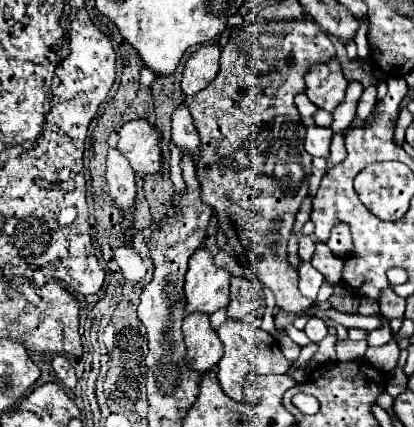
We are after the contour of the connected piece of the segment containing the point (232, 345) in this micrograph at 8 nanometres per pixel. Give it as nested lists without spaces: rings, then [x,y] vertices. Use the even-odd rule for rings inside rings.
[[[226,320],[218,328],[218,338],[224,344],[224,356],[218,362],[216,374],[220,380],[220,386],[226,396],[230,396],[236,402],[246,402],[244,386],[248,382],[248,376],[260,376],[260,374],[284,374],[290,368],[290,362],[284,358],[278,342],[264,330],[254,328],[250,324],[244,324],[242,320]]]

